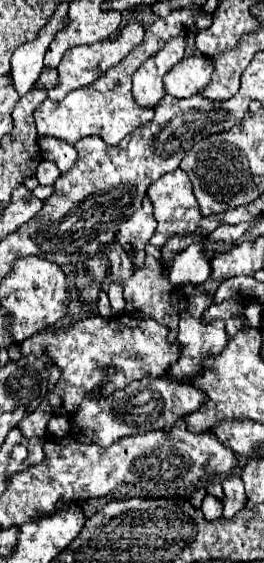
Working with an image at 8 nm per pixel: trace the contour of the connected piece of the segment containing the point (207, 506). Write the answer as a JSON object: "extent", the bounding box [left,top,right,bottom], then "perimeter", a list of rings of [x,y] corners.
{"extent":[202,494,222,520],"perimeter":[[[206,494],[204,502],[202,502],[202,512],[206,520],[214,520],[222,516],[222,502],[218,498],[214,498],[212,494]]]}

